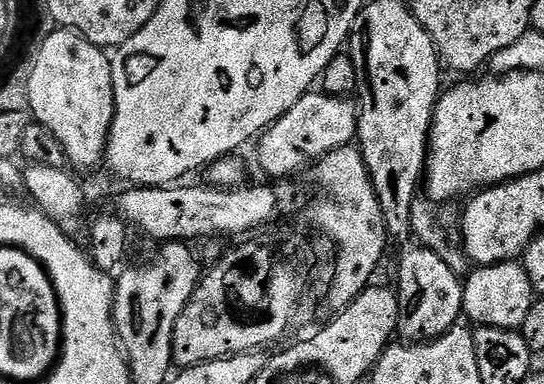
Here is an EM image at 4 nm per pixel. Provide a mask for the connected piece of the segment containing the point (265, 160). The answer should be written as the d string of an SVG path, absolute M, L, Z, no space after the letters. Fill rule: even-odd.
M324 92L304 94L280 120L256 139L258 168L269 178L285 178L300 170L308 171L323 156L354 145L358 113L358 103L352 97L334 98Z

